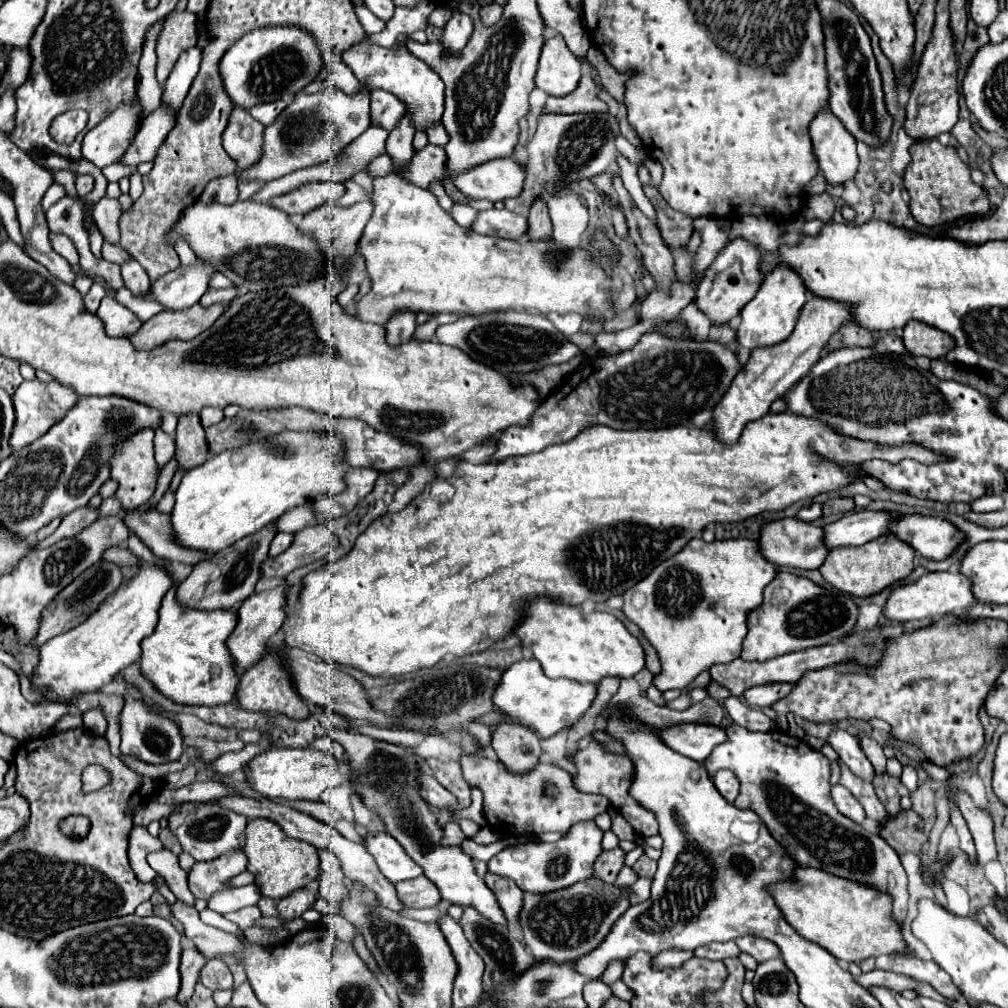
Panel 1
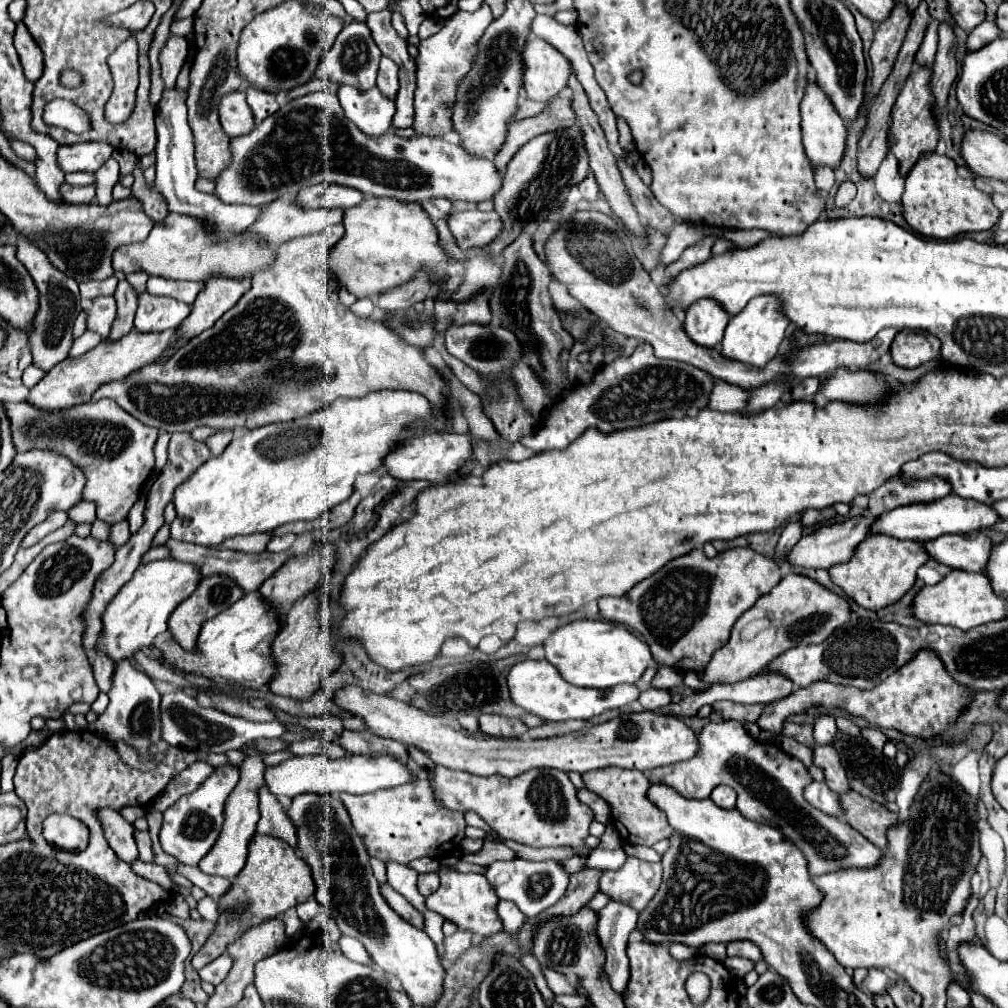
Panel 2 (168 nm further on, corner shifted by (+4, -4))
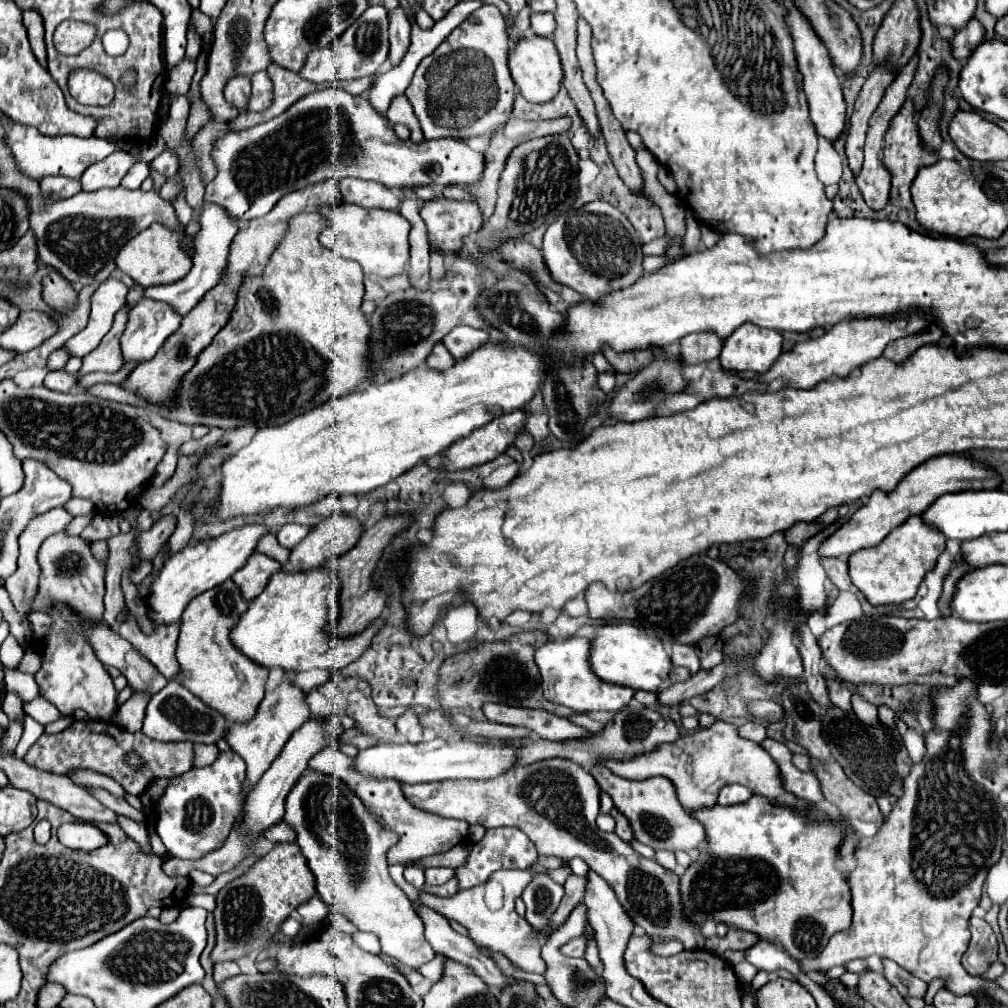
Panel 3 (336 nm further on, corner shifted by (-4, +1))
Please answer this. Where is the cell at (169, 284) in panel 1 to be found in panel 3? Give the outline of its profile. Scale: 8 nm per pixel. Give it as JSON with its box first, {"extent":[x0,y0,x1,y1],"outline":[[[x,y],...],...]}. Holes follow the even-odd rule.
{"extent":[121,299,181,363],"outline":[[[141,299],[137,305],[131,307],[129,319],[127,319],[127,329],[121,335],[121,353],[125,363],[143,363],[155,357],[159,347],[165,343],[165,339],[175,333],[181,325],[181,315],[175,313],[173,307],[167,303],[157,303],[151,299]]]}

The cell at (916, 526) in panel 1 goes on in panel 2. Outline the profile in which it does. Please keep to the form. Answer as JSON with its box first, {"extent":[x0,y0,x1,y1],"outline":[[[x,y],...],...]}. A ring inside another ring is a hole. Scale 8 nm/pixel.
{"extent":[923,532,991,572],"outline":[[[971,532],[969,536],[949,534],[923,544],[923,548],[933,560],[945,566],[967,572],[981,572],[991,552],[991,540],[983,532]]]}

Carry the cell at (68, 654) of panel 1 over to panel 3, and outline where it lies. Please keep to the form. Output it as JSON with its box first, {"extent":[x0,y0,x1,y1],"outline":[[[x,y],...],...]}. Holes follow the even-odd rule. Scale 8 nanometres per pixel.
{"extent":[145,525,269,623],"outline":[[[245,525],[245,527],[237,527],[233,531],[227,531],[225,535],[213,537],[209,541],[189,543],[185,549],[171,555],[165,561],[161,573],[155,577],[155,581],[151,585],[151,593],[145,599],[145,605],[149,609],[149,617],[157,619],[157,623],[179,621],[191,599],[221,585],[223,581],[231,579],[233,573],[245,565],[247,559],[255,553],[259,539],[267,533],[269,533],[269,527]]]}

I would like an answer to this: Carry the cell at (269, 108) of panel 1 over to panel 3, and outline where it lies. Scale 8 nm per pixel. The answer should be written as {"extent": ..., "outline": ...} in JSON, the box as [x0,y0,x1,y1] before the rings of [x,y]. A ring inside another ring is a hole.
{"extent":[247,71,273,111],"outline":[[[259,71],[251,77],[251,85],[253,85],[253,91],[251,91],[251,99],[247,103],[247,111],[263,111],[271,105],[271,99],[273,99],[273,83],[271,79],[267,77],[265,71]]]}

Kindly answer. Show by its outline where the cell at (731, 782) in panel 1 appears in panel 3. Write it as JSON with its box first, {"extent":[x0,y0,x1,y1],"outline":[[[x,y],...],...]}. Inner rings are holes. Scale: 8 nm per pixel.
{"extent":[719,785,753,805],"outline":[[[725,785],[719,791],[719,805],[737,805],[737,803],[745,803],[753,793],[745,787],[745,785]]]}

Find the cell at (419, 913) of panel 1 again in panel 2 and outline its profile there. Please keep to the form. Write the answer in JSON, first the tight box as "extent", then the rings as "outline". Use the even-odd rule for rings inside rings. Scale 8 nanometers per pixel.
{"extent":[443,930,473,966],"outline":[[[459,930],[453,936],[445,936],[445,954],[443,954],[445,964],[447,966],[453,964],[471,946],[471,940],[473,940],[473,934],[465,930]]]}

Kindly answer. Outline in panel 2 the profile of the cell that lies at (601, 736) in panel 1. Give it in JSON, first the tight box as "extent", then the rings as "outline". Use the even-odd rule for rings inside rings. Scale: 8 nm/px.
{"extent":[337,684,699,776],"outline":[[[349,684],[349,688],[341,688],[341,692],[337,692],[337,706],[353,716],[361,716],[367,728],[381,738],[393,738],[407,746],[415,746],[431,754],[431,760],[435,764],[479,776],[519,776],[531,768],[557,768],[563,772],[575,770],[583,774],[607,766],[635,768],[647,774],[655,768],[689,760],[697,754],[699,748],[697,732],[693,732],[693,728],[687,726],[681,718],[663,716],[651,710],[621,714],[619,718],[587,726],[585,730],[547,740],[499,740],[483,732],[467,732],[453,718],[443,720],[437,716],[429,716],[419,708],[413,708],[391,696],[373,696],[371,692],[361,692],[361,688],[357,688],[355,684]]]}

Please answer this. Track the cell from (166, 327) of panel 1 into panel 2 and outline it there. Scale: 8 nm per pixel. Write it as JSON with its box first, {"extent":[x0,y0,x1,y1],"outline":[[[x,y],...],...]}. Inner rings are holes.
{"extent":[25,328,179,412],"outline":[[[179,328],[173,332],[137,332],[131,330],[125,334],[121,340],[111,342],[111,340],[101,340],[93,350],[85,352],[83,356],[77,358],[65,358],[61,364],[55,364],[29,392],[25,398],[29,404],[43,412],[55,412],[55,410],[65,410],[73,408],[77,404],[89,402],[91,394],[105,382],[111,380],[123,380],[127,374],[143,368],[145,364],[151,364],[153,360],[161,358],[161,352],[165,348],[173,348],[173,340],[177,340]]]}

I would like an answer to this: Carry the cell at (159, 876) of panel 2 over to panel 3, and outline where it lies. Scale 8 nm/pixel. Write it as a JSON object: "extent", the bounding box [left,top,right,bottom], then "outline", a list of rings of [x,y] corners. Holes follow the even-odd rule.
{"extent":[117,815,151,851],"outline":[[[117,815],[117,819],[119,819],[119,827],[121,827],[129,837],[137,839],[139,845],[143,845],[147,851],[151,851],[149,839],[147,839],[147,829],[145,829],[143,823],[133,821],[133,819],[129,819],[129,817],[123,817],[123,815]]]}

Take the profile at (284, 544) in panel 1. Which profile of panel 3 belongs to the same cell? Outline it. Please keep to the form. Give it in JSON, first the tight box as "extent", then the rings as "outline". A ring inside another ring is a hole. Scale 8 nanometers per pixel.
{"extent":[277,525,309,549],"outline":[[[283,525],[279,531],[277,531],[277,539],[283,547],[287,549],[293,549],[305,535],[309,533],[309,527],[307,525]]]}

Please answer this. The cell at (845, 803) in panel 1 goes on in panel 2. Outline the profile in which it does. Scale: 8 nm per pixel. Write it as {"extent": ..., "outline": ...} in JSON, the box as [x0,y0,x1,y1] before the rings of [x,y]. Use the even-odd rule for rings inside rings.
{"extent":[805,782,843,818],"outline":[[[813,782],[813,784],[809,784],[805,788],[805,800],[811,806],[815,806],[817,810],[825,812],[825,814],[843,818],[841,804],[839,804],[839,796],[833,790],[829,790],[829,786],[825,782]]]}

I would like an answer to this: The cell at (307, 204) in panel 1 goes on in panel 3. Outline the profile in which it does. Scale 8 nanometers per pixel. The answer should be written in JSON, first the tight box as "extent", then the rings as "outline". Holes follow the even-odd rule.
{"extent":[339,179,399,209],"outline":[[[341,179],[339,181],[343,201],[353,203],[359,207],[383,207],[383,209],[397,209],[399,199],[395,191],[387,189],[381,183],[361,181],[361,179]]]}

